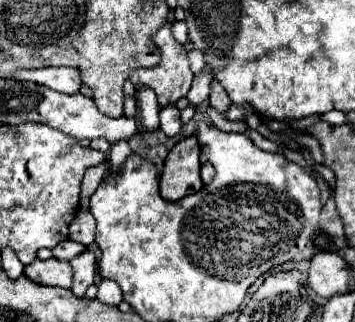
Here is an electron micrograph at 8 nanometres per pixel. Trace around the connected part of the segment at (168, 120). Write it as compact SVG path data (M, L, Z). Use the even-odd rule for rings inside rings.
M164 107L160 111L160 131L168 137L174 137L180 133L182 121L180 121L180 111L178 107Z

